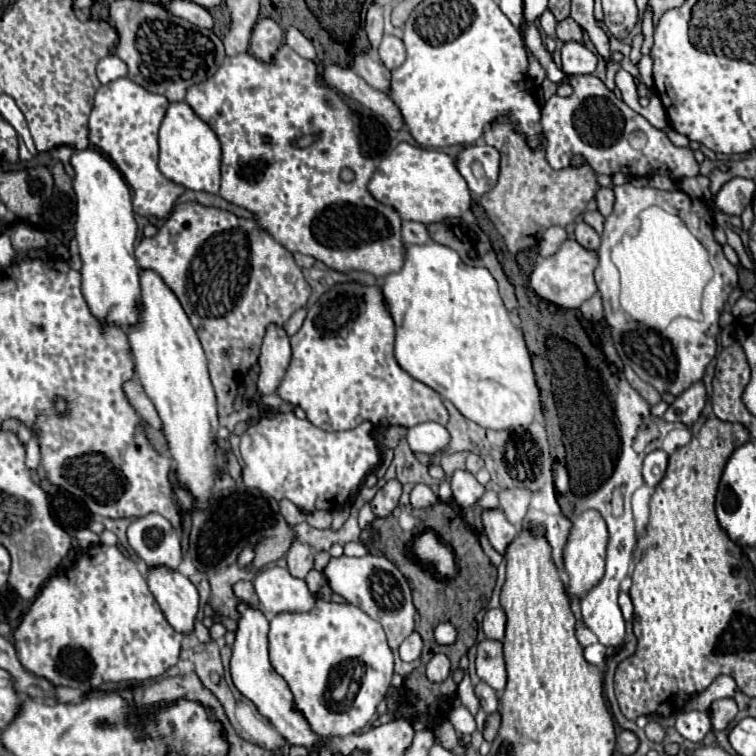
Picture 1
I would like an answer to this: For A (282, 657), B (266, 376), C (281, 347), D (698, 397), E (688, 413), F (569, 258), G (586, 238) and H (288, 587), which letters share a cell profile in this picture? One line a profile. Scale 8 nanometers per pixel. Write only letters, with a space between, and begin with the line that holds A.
A
B C
D E
F
G
H

